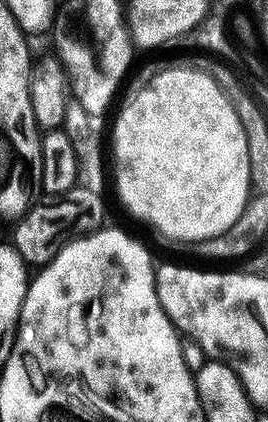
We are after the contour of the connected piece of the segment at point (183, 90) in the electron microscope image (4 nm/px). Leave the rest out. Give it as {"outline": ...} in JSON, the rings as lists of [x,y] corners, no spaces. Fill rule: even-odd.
{"outline":[[[188,66],[166,67],[139,88],[113,124],[117,192],[126,210],[173,240],[196,242],[223,234],[251,199],[247,134],[233,103],[206,72]]]}

